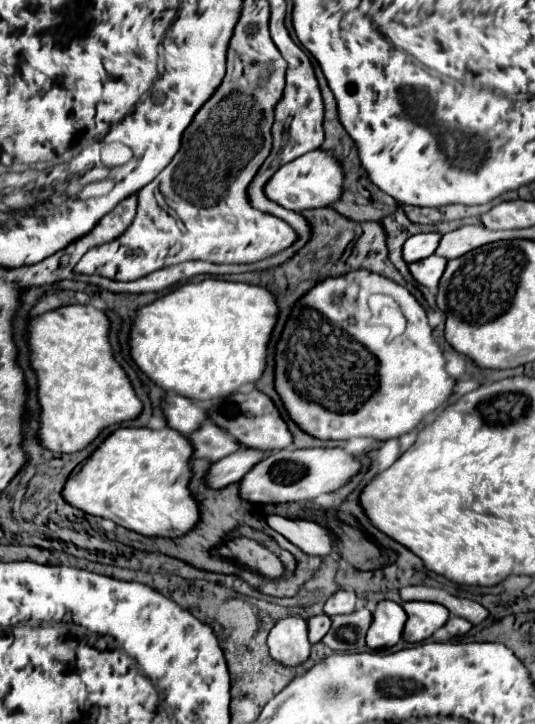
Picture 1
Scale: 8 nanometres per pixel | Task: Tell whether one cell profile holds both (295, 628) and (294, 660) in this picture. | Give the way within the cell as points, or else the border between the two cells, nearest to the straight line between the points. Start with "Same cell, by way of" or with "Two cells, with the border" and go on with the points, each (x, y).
Same cell, by way of (294, 644)

